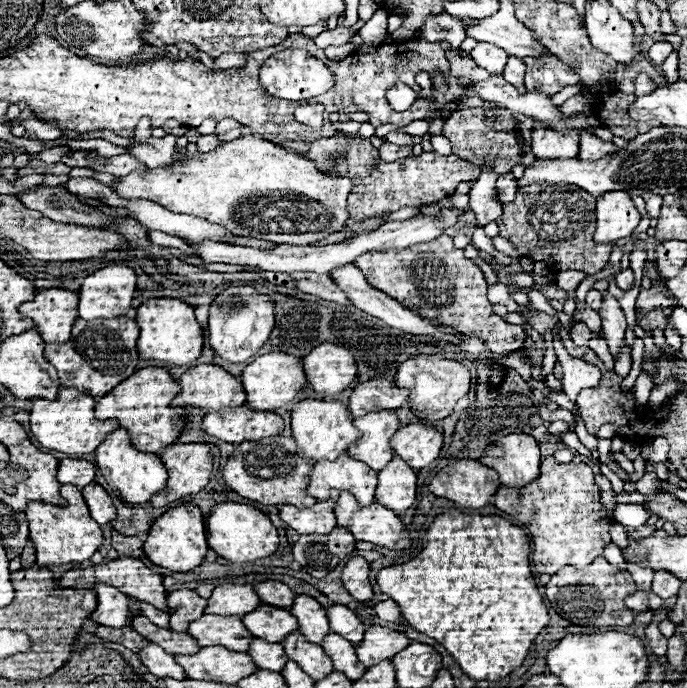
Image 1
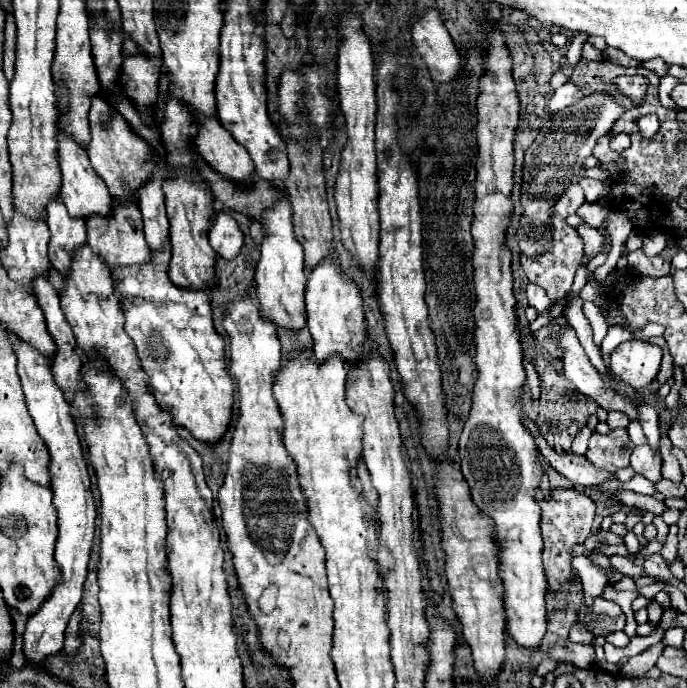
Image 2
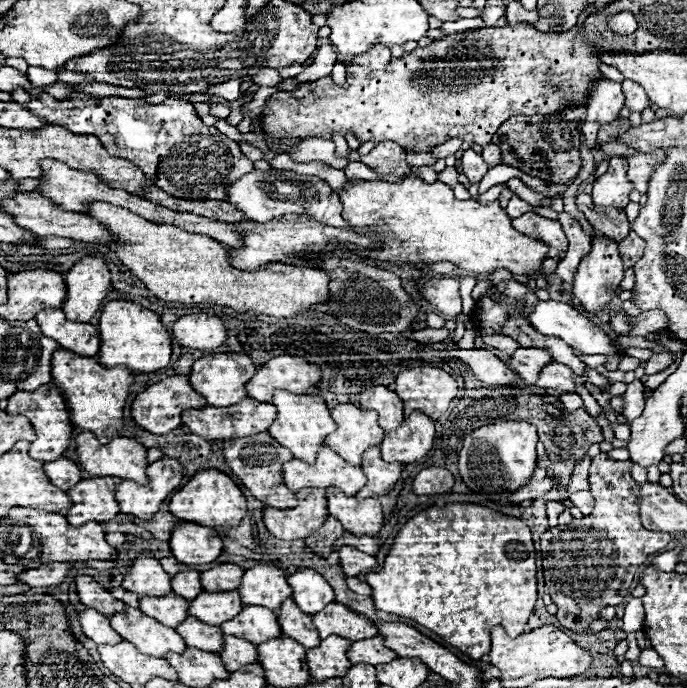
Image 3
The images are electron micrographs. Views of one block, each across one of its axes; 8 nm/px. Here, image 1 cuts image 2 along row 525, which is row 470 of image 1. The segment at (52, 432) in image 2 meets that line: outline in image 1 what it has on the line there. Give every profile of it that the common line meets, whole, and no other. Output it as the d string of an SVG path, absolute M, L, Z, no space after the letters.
M62 460L58 466L58 480L84 488L94 480L94 464L86 460Z

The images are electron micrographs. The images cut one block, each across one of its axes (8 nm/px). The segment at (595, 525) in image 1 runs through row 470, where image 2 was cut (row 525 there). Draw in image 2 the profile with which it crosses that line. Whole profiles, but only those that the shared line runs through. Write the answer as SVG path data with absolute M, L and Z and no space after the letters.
M538 488L534 498L542 508L542 534L544 534L544 570L548 576L548 588L556 592L564 582L572 582L576 572L572 568L572 550L592 534L596 504L590 496L574 490L574 488L556 488L550 490L550 498L544 498L542 490Z

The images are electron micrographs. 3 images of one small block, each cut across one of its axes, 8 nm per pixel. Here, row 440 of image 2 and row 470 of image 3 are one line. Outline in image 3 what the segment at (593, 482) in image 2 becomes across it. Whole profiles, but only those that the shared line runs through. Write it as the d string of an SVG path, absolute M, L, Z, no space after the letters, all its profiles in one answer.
M536 468L534 476L530 478L530 482L526 486L522 486L520 490L516 490L514 494L510 494L510 500L514 504L522 504L526 500L536 500L536 498L542 498L548 490L554 488L554 480L546 474L544 468Z

